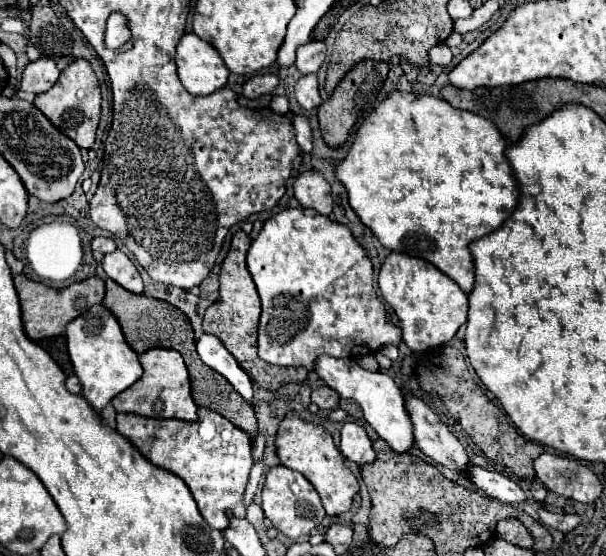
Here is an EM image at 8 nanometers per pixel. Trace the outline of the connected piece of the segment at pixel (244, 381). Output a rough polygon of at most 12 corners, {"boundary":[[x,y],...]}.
{"boundary":[[203,334],[197,354],[253,406],[253,384],[219,338]]}

